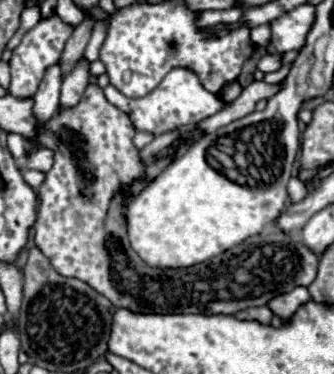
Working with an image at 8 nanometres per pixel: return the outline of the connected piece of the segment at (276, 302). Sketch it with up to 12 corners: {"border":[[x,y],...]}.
{"border":[[307,288],[275,296],[269,308],[287,322],[309,300]]}

